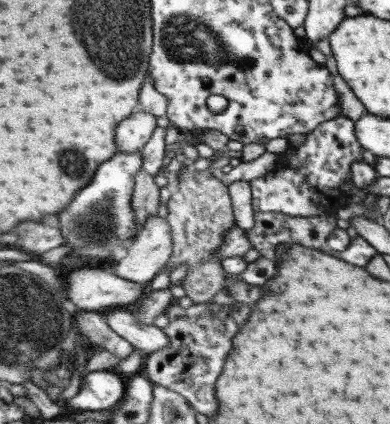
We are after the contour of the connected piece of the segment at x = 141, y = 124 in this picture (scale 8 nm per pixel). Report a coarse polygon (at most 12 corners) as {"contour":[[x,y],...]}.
{"contour":[[138,107],[119,125],[118,151],[149,143],[157,116]]}

